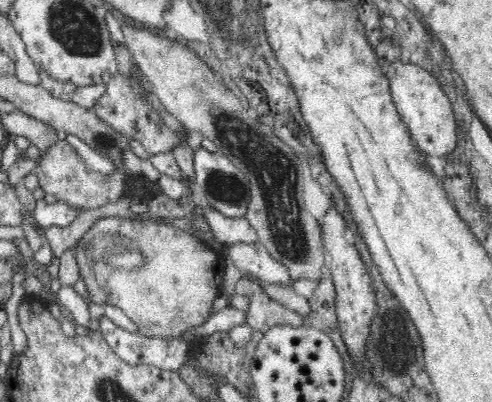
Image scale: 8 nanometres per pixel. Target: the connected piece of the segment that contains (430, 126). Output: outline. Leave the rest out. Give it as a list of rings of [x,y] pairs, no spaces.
[[[394,59],[388,66],[385,76],[396,110],[417,147],[434,156],[436,160],[443,160],[444,156],[451,153],[456,146],[457,125],[450,98],[436,77],[420,65],[404,64],[399,59]]]

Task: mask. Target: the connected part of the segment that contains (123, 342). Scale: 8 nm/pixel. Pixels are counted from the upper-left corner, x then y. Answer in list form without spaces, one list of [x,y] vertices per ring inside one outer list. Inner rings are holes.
[[[106,315],[102,316],[99,322],[100,333],[112,352],[127,364],[153,365],[178,373],[188,360],[190,352],[187,341],[132,333],[118,327]]]

